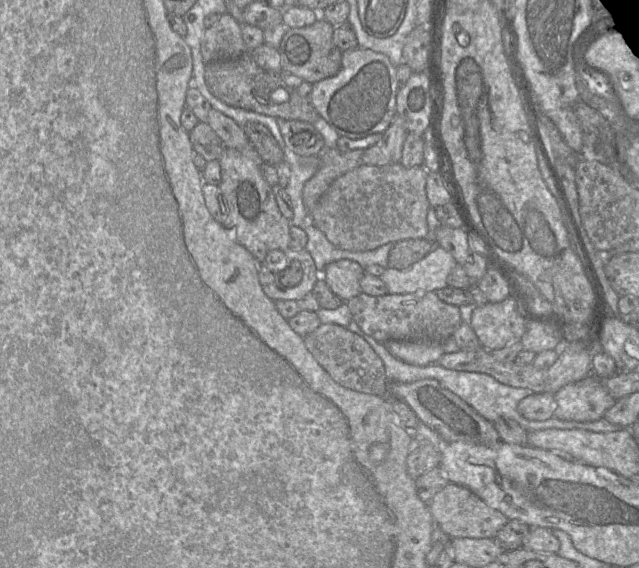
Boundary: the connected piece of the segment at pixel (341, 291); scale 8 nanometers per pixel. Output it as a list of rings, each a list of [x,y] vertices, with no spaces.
[[[341,259],[326,266],[321,274],[331,292],[343,302],[360,294],[364,268],[357,262]]]

